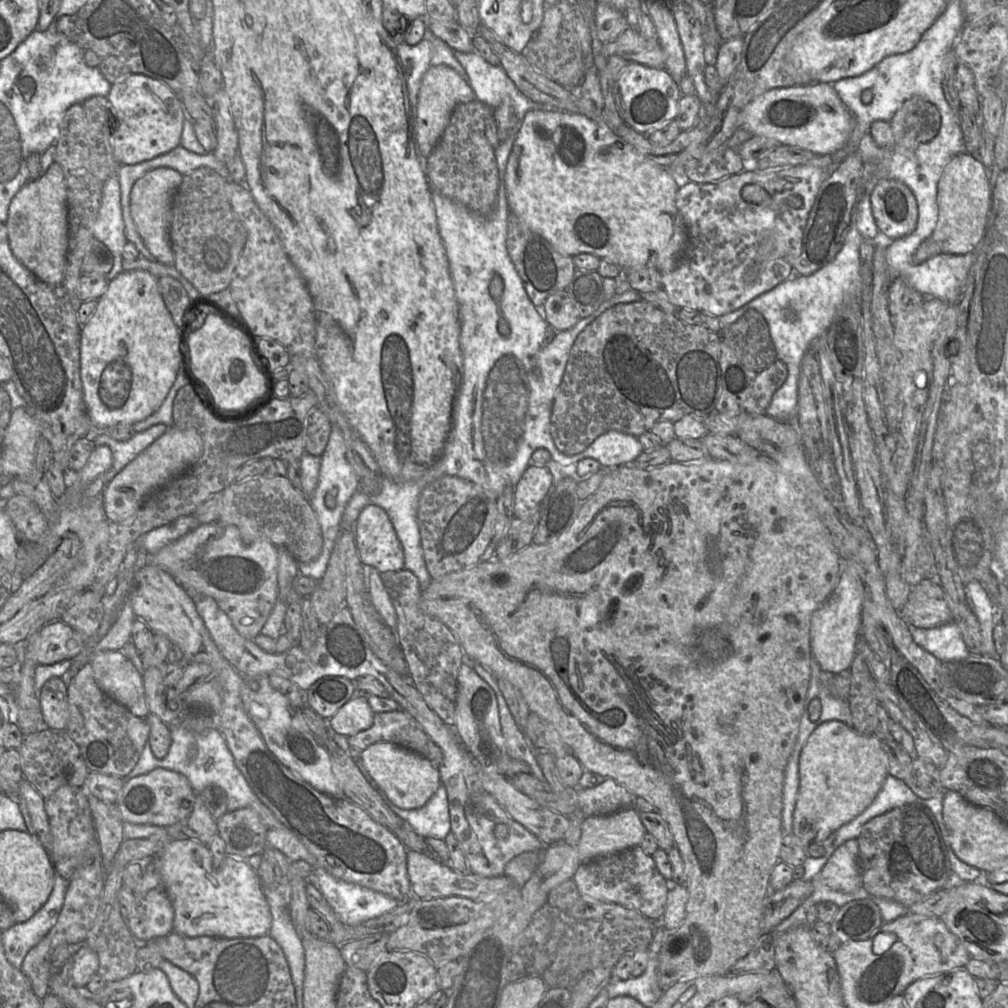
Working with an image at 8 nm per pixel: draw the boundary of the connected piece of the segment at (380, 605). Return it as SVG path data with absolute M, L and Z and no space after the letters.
M364 567L364 576L366 577L367 591L375 610L387 627L395 629L396 611L385 588L381 574L372 567Z

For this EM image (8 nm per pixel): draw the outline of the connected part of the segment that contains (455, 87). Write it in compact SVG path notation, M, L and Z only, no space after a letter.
M430 66L423 76L416 111L415 135L418 151L429 157L446 129L451 114L458 104L476 99L470 84L455 70L446 66Z

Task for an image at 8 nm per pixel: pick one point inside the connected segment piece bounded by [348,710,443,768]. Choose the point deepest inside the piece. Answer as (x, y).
(398, 727)

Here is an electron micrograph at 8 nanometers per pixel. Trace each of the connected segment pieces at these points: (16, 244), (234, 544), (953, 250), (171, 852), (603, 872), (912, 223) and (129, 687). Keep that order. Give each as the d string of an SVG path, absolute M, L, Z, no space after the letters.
M52 163L46 173L28 182L13 197L5 222L10 248L17 260L41 281L61 285L69 244L67 187L62 168Z
M210 522L200 524L183 537L170 542L155 553L149 553L148 562L169 573L182 587L193 588L213 598L229 616L237 632L249 640L261 633L276 601L278 600L279 549L267 540L247 544L235 525Z
M969 153L953 157L944 167L938 182L937 205L937 225L933 234L916 250L914 263L922 263L938 254L967 254L979 248L989 228L992 207L988 168Z
M186 837L170 841L154 858L174 910L173 932L187 937L256 938L269 935L270 907L256 870L246 860L226 856L220 864L215 864L208 845Z
M640 846L599 857L580 865L572 881L577 885L580 897L582 898L591 898L602 902L617 904L624 908L635 910L651 921L660 922L670 891L670 882L662 877L656 868L653 857L646 855Z
M880 179L870 194L877 227L884 238L899 239L911 234L918 221L918 207L911 189L896 179Z
M119 650L98 652L91 660L96 683L112 699L125 706L133 715L146 718L150 713L146 701L142 675L134 664Z

